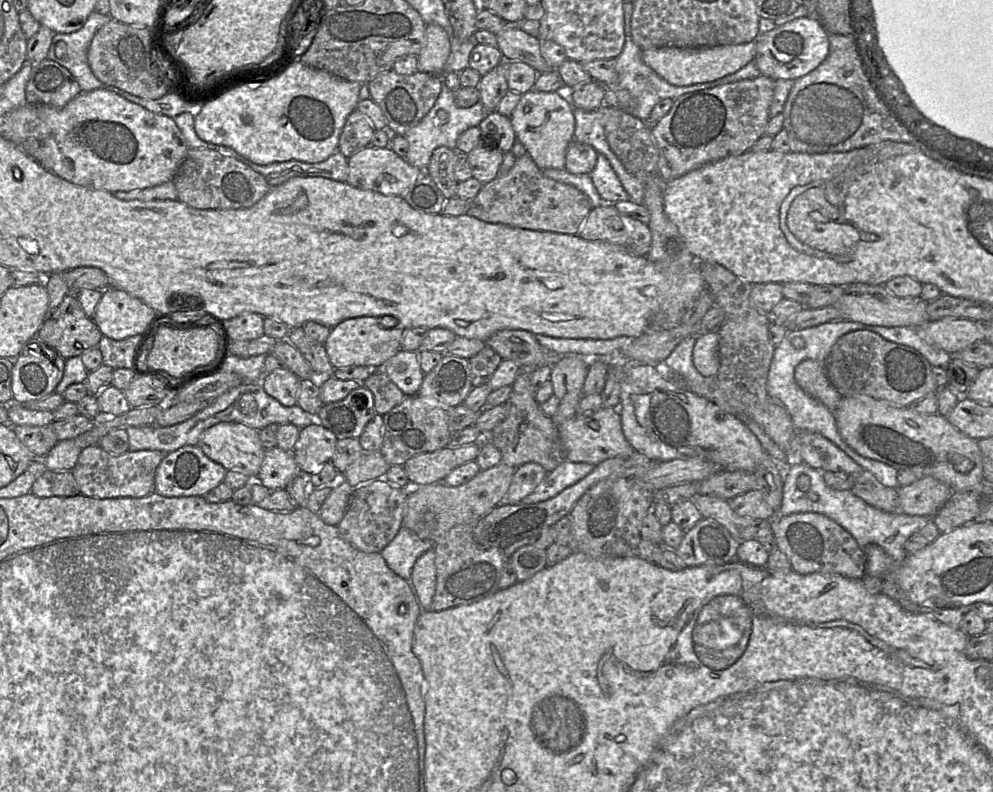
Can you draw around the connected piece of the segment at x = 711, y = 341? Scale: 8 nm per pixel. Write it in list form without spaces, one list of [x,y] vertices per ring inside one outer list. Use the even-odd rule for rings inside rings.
[[[716,332],[699,335],[693,348],[693,364],[705,377],[716,377],[719,371],[719,336]]]

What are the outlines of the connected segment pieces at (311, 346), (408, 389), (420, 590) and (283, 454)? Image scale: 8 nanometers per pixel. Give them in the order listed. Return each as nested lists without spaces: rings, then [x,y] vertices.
[[[303,327],[292,328],[287,339],[309,362],[317,379],[332,376],[334,367],[328,358],[325,346],[310,341],[305,335]]]
[[[401,349],[385,362],[382,369],[405,396],[418,394],[425,376],[418,352]]]
[[[433,548],[417,559],[409,582],[421,609],[431,610],[436,590],[435,552]]]
[[[279,447],[265,449],[263,462],[256,480],[270,491],[285,489],[299,468],[292,452]]]

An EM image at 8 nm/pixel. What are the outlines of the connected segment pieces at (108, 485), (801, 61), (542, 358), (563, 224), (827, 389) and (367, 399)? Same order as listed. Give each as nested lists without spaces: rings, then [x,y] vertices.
[[[99,445],[81,450],[72,474],[78,484],[80,494],[99,498],[132,497],[141,498],[155,492],[156,469],[165,454],[159,450],[127,451],[118,456],[104,451]]]
[[[802,17],[761,34],[755,40],[754,61],[761,75],[795,80],[817,68],[829,53],[829,34],[816,18]]]
[[[500,330],[484,341],[487,346],[492,348],[503,360],[512,360],[520,366],[553,366],[561,355],[552,352],[542,346],[535,339],[535,335],[526,330]]]
[[[526,153],[516,158],[508,173],[483,184],[471,201],[467,215],[514,228],[577,235],[591,210],[590,199],[586,194],[572,185],[544,176]]]
[[[804,360],[795,368],[794,377],[801,389],[834,412],[842,396],[830,383],[825,364]]]
[[[362,385],[352,390],[344,399],[324,404],[315,420],[337,439],[359,438],[376,414],[374,396]]]

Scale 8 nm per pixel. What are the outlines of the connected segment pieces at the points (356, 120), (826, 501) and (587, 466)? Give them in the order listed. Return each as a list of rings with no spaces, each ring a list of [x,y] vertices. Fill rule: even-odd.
[[[355,109],[346,120],[339,138],[338,150],[346,158],[350,158],[359,150],[370,146],[374,133],[375,129],[368,118]]]
[[[794,461],[784,483],[783,498],[778,510],[782,516],[794,513],[813,512],[822,514],[848,531],[856,540],[862,550],[870,544],[880,546],[892,561],[892,570],[884,577],[883,594],[895,600],[903,610],[910,613],[919,613],[920,605],[909,600],[907,595],[900,589],[895,579],[895,570],[903,563],[908,553],[905,550],[907,539],[919,532],[919,530],[932,517],[910,516],[903,512],[886,512],[867,504],[850,490],[835,490],[826,485],[823,476],[801,461]],[[800,475],[810,478],[810,489],[803,492],[798,488],[797,479]]]
[[[565,460],[547,473],[545,479],[520,503],[532,504],[553,498],[591,473],[594,467],[595,465],[590,463]]]

